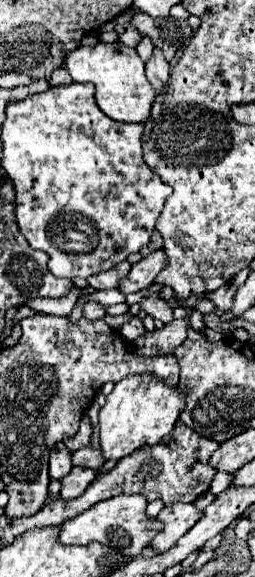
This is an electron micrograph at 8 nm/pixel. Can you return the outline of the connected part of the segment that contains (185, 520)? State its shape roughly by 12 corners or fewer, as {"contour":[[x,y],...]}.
{"contour":[[175,503],[155,517],[165,527],[153,553],[171,549],[201,517],[191,503]]}

